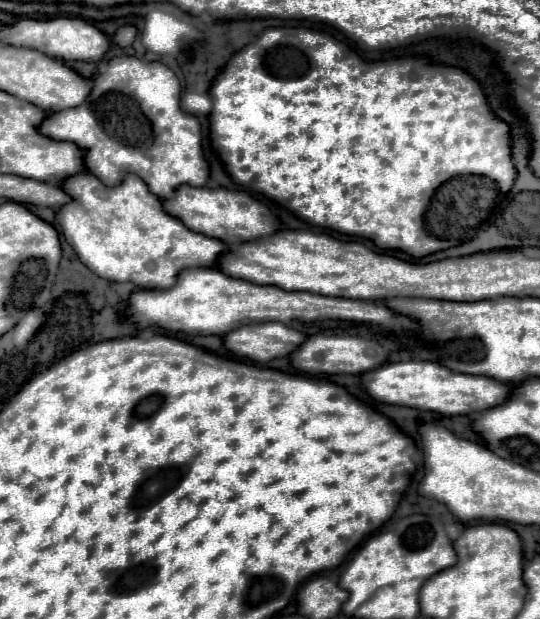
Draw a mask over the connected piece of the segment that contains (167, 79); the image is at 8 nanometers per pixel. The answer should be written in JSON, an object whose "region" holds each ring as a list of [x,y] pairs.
{"region":[[[114,57],[108,61],[104,73],[98,73],[92,83],[90,97],[74,109],[64,109],[58,113],[50,113],[48,119],[42,123],[40,131],[58,141],[72,141],[88,151],[86,155],[86,169],[102,179],[106,187],[116,187],[122,183],[124,173],[138,175],[146,181],[148,189],[162,197],[174,197],[174,191],[182,185],[204,187],[210,179],[210,165],[202,149],[202,127],[198,119],[186,113],[180,105],[180,81],[172,69],[162,63],[144,63],[136,57]]]}

